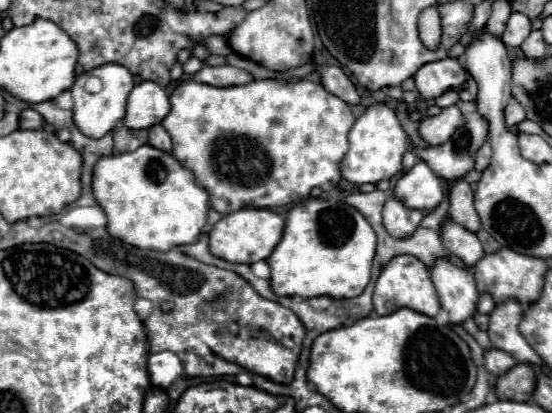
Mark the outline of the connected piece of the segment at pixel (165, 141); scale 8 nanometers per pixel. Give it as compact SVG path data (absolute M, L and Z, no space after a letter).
M161 124L149 128L149 144L159 148L159 150L165 150L165 152L171 150L171 138L169 138L167 130Z

